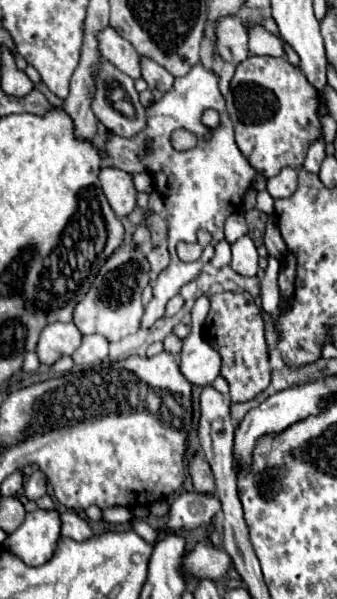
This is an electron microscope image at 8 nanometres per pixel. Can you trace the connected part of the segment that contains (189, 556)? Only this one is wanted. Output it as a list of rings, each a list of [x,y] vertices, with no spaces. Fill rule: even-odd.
[[[198,543],[194,551],[186,553],[182,559],[182,573],[194,579],[222,579],[226,575],[232,559],[210,543]]]

